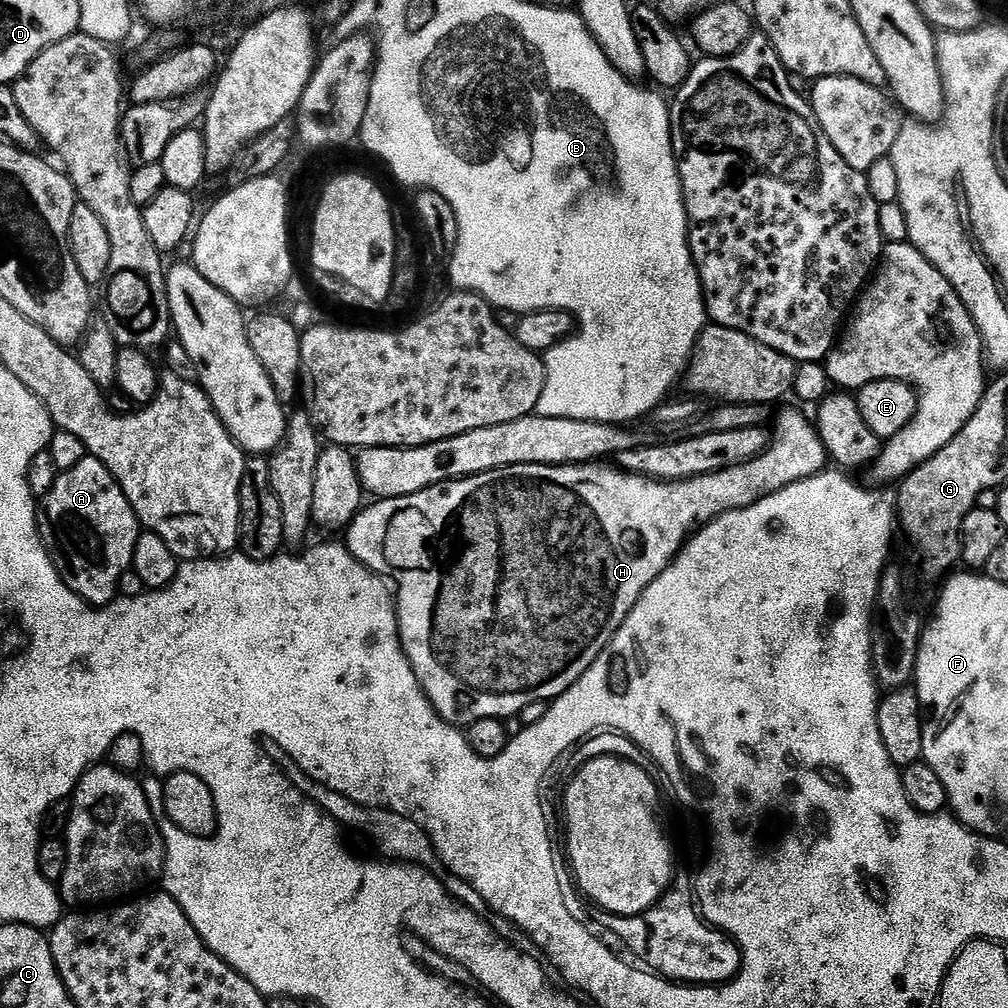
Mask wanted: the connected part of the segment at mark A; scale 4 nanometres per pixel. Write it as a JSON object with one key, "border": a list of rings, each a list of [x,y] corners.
{"border":[[[87,454],[82,462],[78,462],[78,466],[57,475],[54,486],[48,491],[42,504],[42,536],[58,560],[60,555],[59,563],[62,568],[64,563],[63,571],[67,573],[64,576],[64,585],[74,595],[83,598],[89,606],[103,606],[117,599],[120,579],[124,572],[131,569],[134,546],[141,531],[142,525],[137,520],[136,511],[130,506],[122,486],[118,486],[118,482],[110,474],[110,470],[106,470],[101,460]]]}

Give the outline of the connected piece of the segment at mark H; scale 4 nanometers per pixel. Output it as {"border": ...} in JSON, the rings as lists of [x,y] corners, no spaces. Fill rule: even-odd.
{"border":[[[784,412],[779,416],[780,413],[774,420],[776,432],[774,428],[770,445],[759,459],[693,480],[652,481],[586,464],[523,464],[490,470],[477,476],[466,476],[462,480],[447,480],[418,494],[389,500],[377,499],[372,505],[369,503],[361,507],[359,514],[346,529],[346,547],[359,564],[394,585],[396,620],[400,623],[400,645],[404,647],[404,653],[412,664],[424,697],[432,704],[432,709],[440,715],[441,720],[453,726],[467,726],[479,720],[504,720],[508,716],[516,718],[522,710],[526,710],[526,706],[534,702],[557,700],[570,685],[582,678],[582,674],[594,663],[598,654],[602,654],[602,650],[612,641],[630,610],[634,610],[638,598],[642,598],[646,586],[650,586],[650,582],[654,582],[658,574],[670,567],[672,559],[678,555],[697,526],[706,525],[724,512],[750,506],[794,482],[802,482],[825,471],[826,453],[824,444],[816,433],[815,423],[809,417],[807,420],[800,412]]]}

